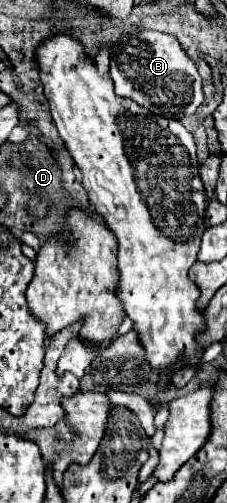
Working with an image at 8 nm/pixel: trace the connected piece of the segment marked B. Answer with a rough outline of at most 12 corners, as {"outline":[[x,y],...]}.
{"outline":[[134,31],[110,49],[116,95],[186,117],[202,79],[178,39]]}

